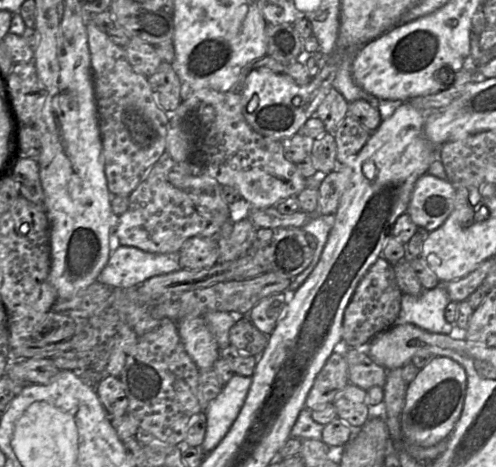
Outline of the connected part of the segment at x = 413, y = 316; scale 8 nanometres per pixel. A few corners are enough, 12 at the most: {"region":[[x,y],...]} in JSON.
{"region":[[441,282],[418,296],[403,294],[396,324],[455,334]]}

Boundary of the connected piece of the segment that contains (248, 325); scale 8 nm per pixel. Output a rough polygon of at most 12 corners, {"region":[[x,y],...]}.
{"region":[[248,317],[229,332],[231,346],[256,357],[269,336]]}

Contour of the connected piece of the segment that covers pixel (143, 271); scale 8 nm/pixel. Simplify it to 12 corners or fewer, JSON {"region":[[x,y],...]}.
{"region":[[116,245],[98,282],[134,289],[182,269],[177,254]]}

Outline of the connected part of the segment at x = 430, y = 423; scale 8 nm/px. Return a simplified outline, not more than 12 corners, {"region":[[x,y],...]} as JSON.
{"region":[[433,357],[406,389],[403,447],[446,440],[460,418],[465,369]]}

